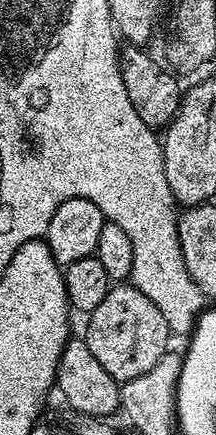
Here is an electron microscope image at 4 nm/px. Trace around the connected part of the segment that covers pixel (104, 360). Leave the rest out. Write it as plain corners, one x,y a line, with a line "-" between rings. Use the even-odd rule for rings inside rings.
131,284
113,285
106,300
102,300
87,318
88,331
82,334
85,344
94,352
98,364
121,384
134,380
134,376
142,376
142,372
150,372
169,349
170,331
162,312
158,312
155,304

